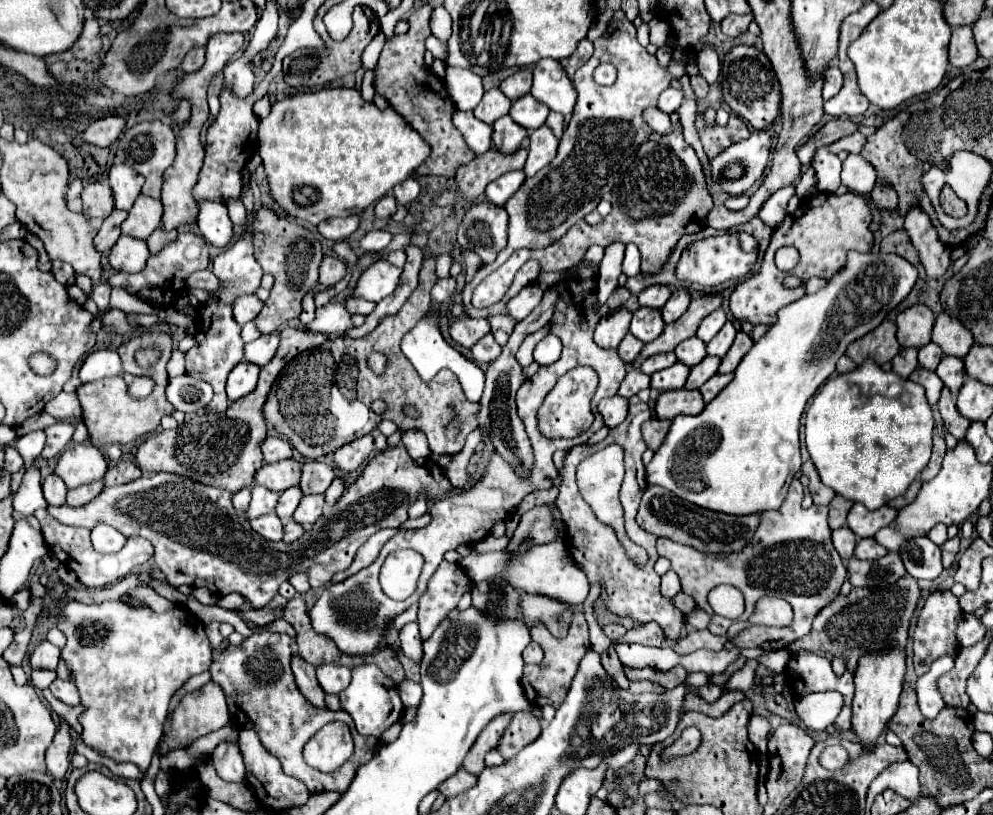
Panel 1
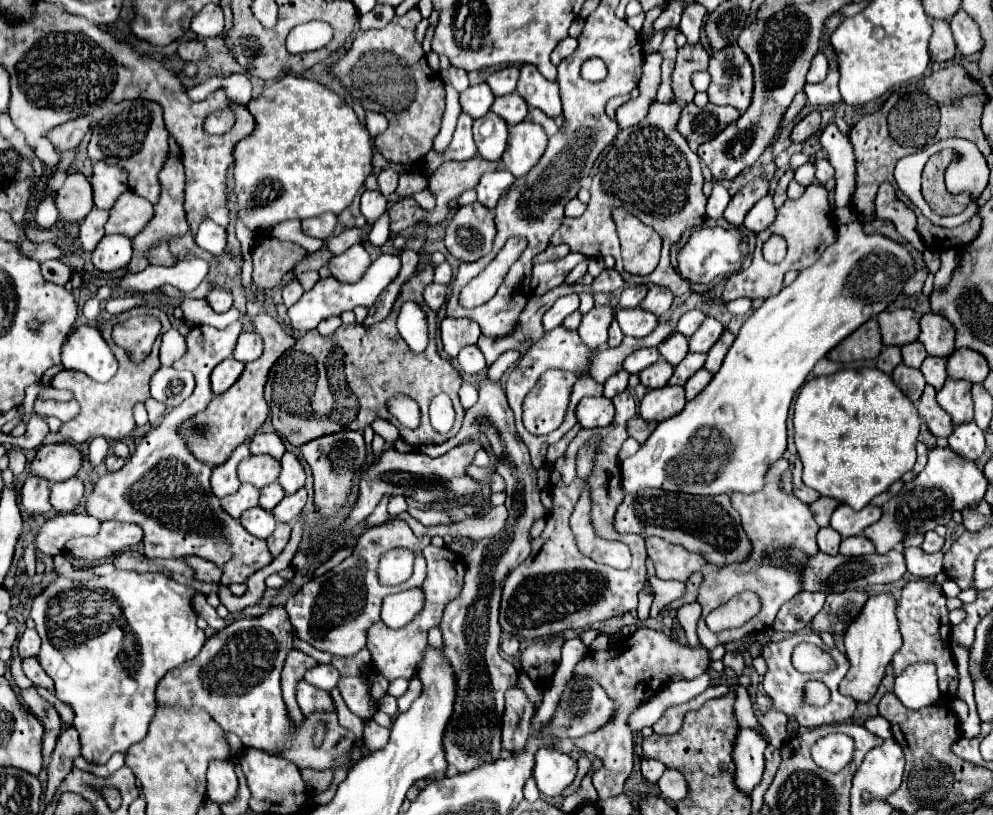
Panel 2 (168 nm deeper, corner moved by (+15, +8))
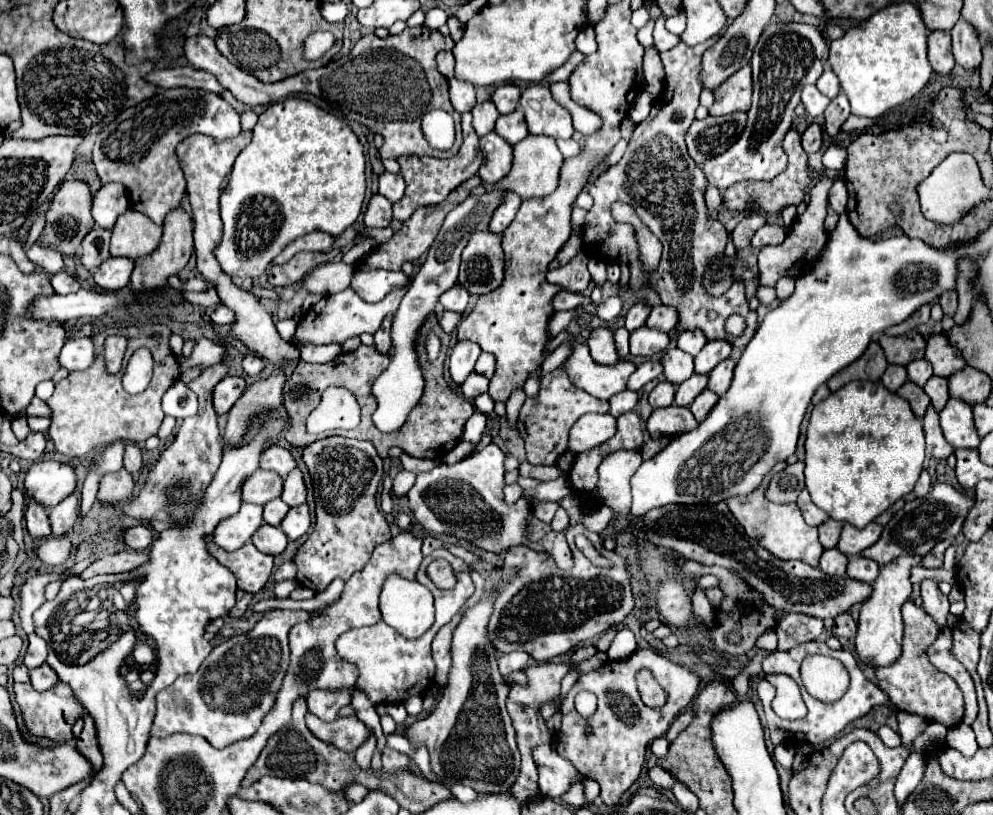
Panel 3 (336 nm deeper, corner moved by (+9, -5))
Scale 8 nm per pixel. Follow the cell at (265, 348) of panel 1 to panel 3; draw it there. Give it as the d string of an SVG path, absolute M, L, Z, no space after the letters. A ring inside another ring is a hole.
M250 352L242 360L242 370L244 370L244 374L248 374L248 376L254 378L254 376L258 376L264 370L264 360L260 356L256 356L256 354Z

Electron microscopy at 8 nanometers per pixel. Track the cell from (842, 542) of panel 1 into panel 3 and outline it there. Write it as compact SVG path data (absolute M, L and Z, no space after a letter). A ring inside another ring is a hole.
M830 548L822 554L820 558L820 570L824 574L834 574L834 576L842 576L846 574L846 566L848 566L848 556L844 556L838 548Z

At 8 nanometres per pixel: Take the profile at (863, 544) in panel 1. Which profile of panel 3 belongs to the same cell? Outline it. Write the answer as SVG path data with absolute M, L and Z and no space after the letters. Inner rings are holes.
M856 556L848 564L848 576L854 578L854 580L858 580L858 582L872 584L876 580L876 576L878 576L878 564L874 560Z

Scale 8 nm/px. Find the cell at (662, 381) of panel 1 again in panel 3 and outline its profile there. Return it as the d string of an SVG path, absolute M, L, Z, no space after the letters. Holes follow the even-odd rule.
M662 380L648 396L648 402L674 402L676 388L668 380Z

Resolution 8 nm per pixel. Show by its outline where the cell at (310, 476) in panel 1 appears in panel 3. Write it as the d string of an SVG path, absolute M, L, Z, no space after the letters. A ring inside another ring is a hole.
M294 468L286 478L284 478L284 492L280 496L288 506L300 506L306 502L306 486L302 480L302 472Z

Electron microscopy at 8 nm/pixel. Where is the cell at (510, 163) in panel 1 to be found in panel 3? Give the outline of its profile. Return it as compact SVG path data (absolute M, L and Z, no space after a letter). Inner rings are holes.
M474 176L474 178L466 180L462 186L458 186L458 190L454 190L454 192L452 192L444 202L440 202L438 206L422 206L422 208L418 208L418 210L416 210L416 216L412 214L412 216L402 224L400 232L396 232L388 242L378 244L378 246L370 252L370 256L366 256L366 260L362 260L362 262L358 264L358 268L360 268L360 270L376 270L376 268L400 270L404 262L414 262L414 260L418 260L418 258L432 246L432 242L434 242L434 238L436 238L436 234L438 234L438 230L440 230L440 226L442 226L446 214L448 214L454 206L458 206L458 204L472 192L472 188L478 186L478 184L482 184L482 180L480 180L478 176Z

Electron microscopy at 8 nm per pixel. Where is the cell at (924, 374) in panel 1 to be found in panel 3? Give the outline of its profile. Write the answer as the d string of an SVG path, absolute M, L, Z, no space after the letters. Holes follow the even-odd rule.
M906 382L906 384L898 390L898 396L902 396L904 400L908 400L908 404L912 406L912 410L914 410L914 414L916 414L918 418L924 416L926 408L928 408L928 404L930 404L928 394L926 394L922 388L914 386L914 382Z

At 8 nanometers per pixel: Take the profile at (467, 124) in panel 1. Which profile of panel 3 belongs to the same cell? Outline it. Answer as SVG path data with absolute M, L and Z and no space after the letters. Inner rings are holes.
M470 112L462 114L464 142L462 142L456 158L446 158L446 160L430 158L430 156L402 156L402 158L398 158L400 172L402 172L404 180L406 180L406 194L404 194L404 198L400 202L394 204L394 214L392 214L394 220L404 222L420 206L440 204L454 188L458 188L462 182L466 182L468 178L477 175L478 168L482 164L482 152L478 148L478 134L474 132L470 122L472 122L472 114Z

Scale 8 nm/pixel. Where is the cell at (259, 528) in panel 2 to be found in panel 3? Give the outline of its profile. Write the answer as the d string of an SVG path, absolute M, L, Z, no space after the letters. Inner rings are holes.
M262 524L254 536L252 536L252 544L264 552L264 554L270 554L270 556L276 556L280 552L284 552L286 544L288 544L288 538L286 534L276 528L276 526L270 526L270 524Z

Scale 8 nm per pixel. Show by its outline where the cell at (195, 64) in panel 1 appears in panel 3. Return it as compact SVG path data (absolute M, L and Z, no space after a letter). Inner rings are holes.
M426 26L406 28L400 34L388 36L384 40L374 34L366 34L356 42L356 46L350 52L328 62L326 66L318 70L304 70L296 76L284 78L282 82L274 84L258 82L258 78L254 78L252 74L238 70L228 58L224 58L218 52L214 40L208 36L188 38L184 44L184 54L194 68L216 74L220 84L228 88L238 102L250 108L278 102L290 94L306 92L330 100L330 104L338 106L348 120L356 120L368 126L372 132L382 134L384 144L380 148L380 158L398 158L402 154L450 158L458 152L462 144L460 114L450 104L448 80L438 72L436 56L440 50L452 50L454 44L456 42L450 36L442 36L440 32L430 30ZM436 108L448 110L448 114L452 114L452 118L456 120L456 142L450 150L434 150L422 136L422 114Z

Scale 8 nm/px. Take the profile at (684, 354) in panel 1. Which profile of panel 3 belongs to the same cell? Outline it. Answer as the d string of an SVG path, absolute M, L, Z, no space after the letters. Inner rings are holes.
M678 348L666 350L660 362L664 366L664 378L676 386L694 374L694 358Z

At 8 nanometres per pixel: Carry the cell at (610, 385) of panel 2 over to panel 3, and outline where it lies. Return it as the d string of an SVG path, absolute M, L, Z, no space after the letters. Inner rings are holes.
M624 390L624 392L614 394L608 402L610 402L610 414L612 414L614 418L618 418L620 414L634 410L634 406L636 406L636 402L638 402L638 394L632 392L632 390Z

